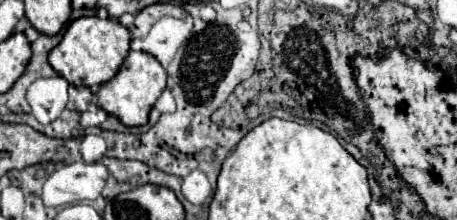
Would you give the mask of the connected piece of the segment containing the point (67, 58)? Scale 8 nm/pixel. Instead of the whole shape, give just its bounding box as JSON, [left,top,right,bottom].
[48,16,132,86]

